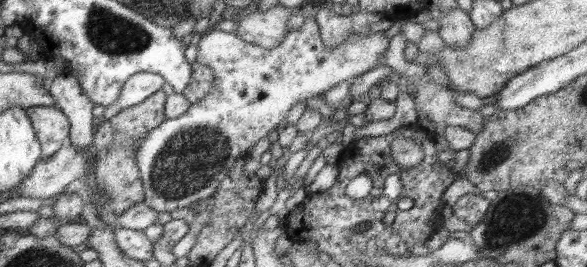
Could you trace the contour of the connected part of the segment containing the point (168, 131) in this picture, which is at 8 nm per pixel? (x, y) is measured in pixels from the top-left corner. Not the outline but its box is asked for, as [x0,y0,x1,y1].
[137,17,389,212]

